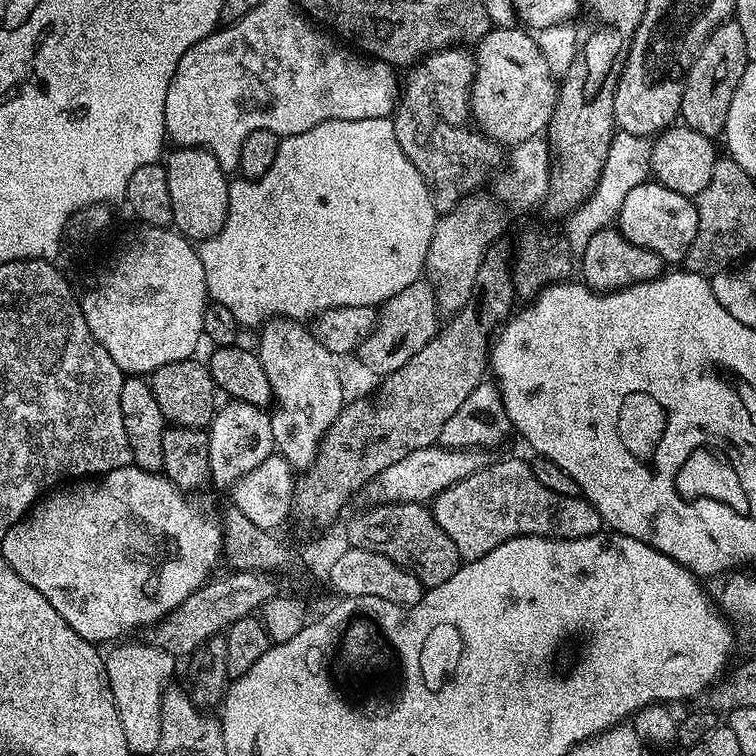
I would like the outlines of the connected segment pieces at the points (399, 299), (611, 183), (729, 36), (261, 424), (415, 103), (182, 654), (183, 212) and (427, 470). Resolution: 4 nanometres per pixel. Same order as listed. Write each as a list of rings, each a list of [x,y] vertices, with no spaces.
[[[427,279],[415,280],[406,290],[394,294],[394,298],[387,300],[385,304],[379,305],[376,325],[374,330],[360,344],[358,357],[364,368],[369,368],[376,378],[388,376],[394,370],[406,366],[422,346],[426,346],[435,338],[441,327],[442,309],[436,303],[436,292]]]
[[[617,131],[611,140],[606,162],[599,175],[598,186],[595,190],[567,217],[568,224],[562,232],[562,238],[568,243],[568,249],[573,257],[578,258],[586,250],[590,238],[598,234],[598,230],[611,228],[619,217],[621,206],[635,186],[647,181],[650,169],[651,143],[643,136],[626,134]]]
[[[729,18],[712,31],[710,38],[706,38],[700,53],[688,68],[679,115],[682,124],[698,134],[719,137],[726,126],[726,114],[730,114],[734,90],[738,90],[738,82],[742,82],[742,74],[748,69],[749,63],[742,26],[738,26],[735,18]]]
[[[228,402],[212,417],[212,423],[207,429],[210,442],[210,458],[208,470],[211,483],[231,486],[240,480],[254,466],[258,466],[266,457],[273,455],[272,417],[263,408],[256,408],[253,404]]]
[[[463,47],[431,52],[411,65],[412,73],[405,80],[403,77],[402,91],[391,117],[402,154],[424,175],[432,189],[432,204],[440,214],[451,212],[461,200],[471,197],[472,191],[482,187],[488,175],[502,164],[501,145],[484,135],[472,118],[473,71],[473,53]]]
[[[228,570],[225,576],[219,576],[209,579],[170,615],[163,616],[155,626],[149,627],[146,632],[147,643],[169,651],[174,657],[187,658],[194,650],[198,650],[198,646],[202,646],[202,642],[211,636],[221,635],[234,622],[238,622],[238,618],[259,613],[264,603],[278,594],[277,577],[270,572]]]
[[[180,146],[172,151],[166,156],[166,183],[170,185],[170,207],[174,210],[173,227],[193,242],[206,241],[225,225],[229,177],[218,158],[204,148]]]
[[[439,446],[414,450],[414,454],[406,454],[406,458],[394,462],[394,466],[386,466],[382,474],[370,478],[370,482],[366,482],[360,489],[358,500],[361,500],[364,506],[424,504],[435,498],[442,490],[462,482],[462,478],[470,478],[470,474],[479,472],[489,460],[489,453],[484,450]]]

